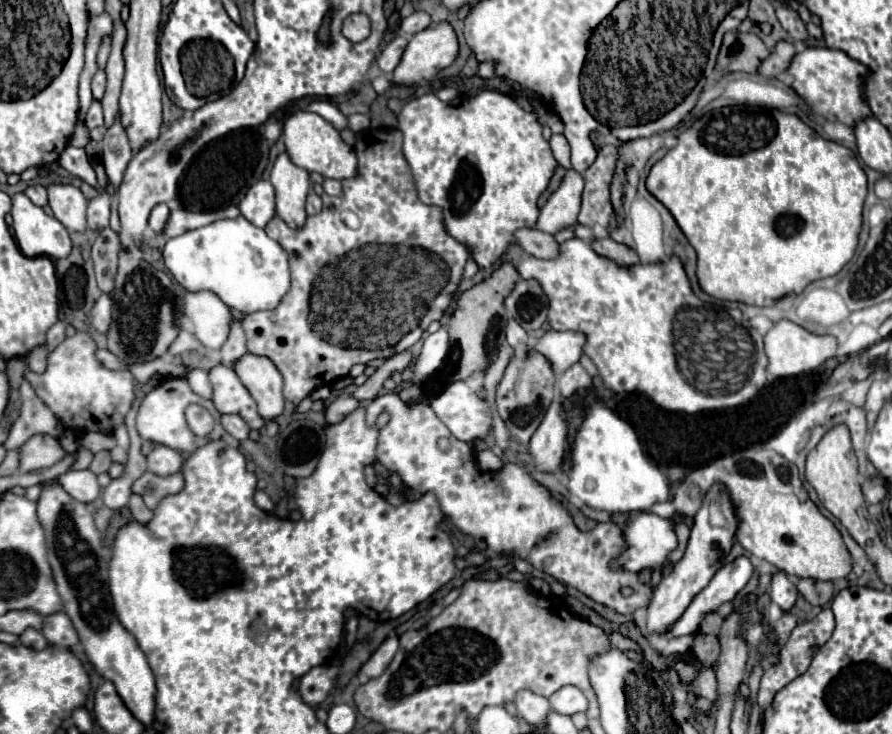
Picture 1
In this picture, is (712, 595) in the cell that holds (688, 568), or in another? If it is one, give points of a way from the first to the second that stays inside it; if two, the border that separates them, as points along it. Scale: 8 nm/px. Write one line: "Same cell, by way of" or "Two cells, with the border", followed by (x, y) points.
Two cells, with the border (663, 638), (663, 634), (668, 633), (676, 625), (677, 620), (683, 616), (693, 598), (709, 585), (717, 570), (724, 565)

